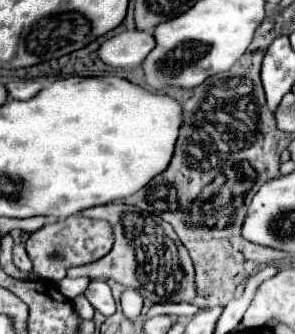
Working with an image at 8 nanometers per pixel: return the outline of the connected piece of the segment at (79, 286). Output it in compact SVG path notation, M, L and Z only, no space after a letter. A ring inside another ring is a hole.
M78 278L78 280L74 280L74 282L58 282L58 290L60 290L68 300L72 300L72 298L76 298L78 294L82 294L82 292L86 290L88 282L90 282L90 280L86 280L86 278Z

